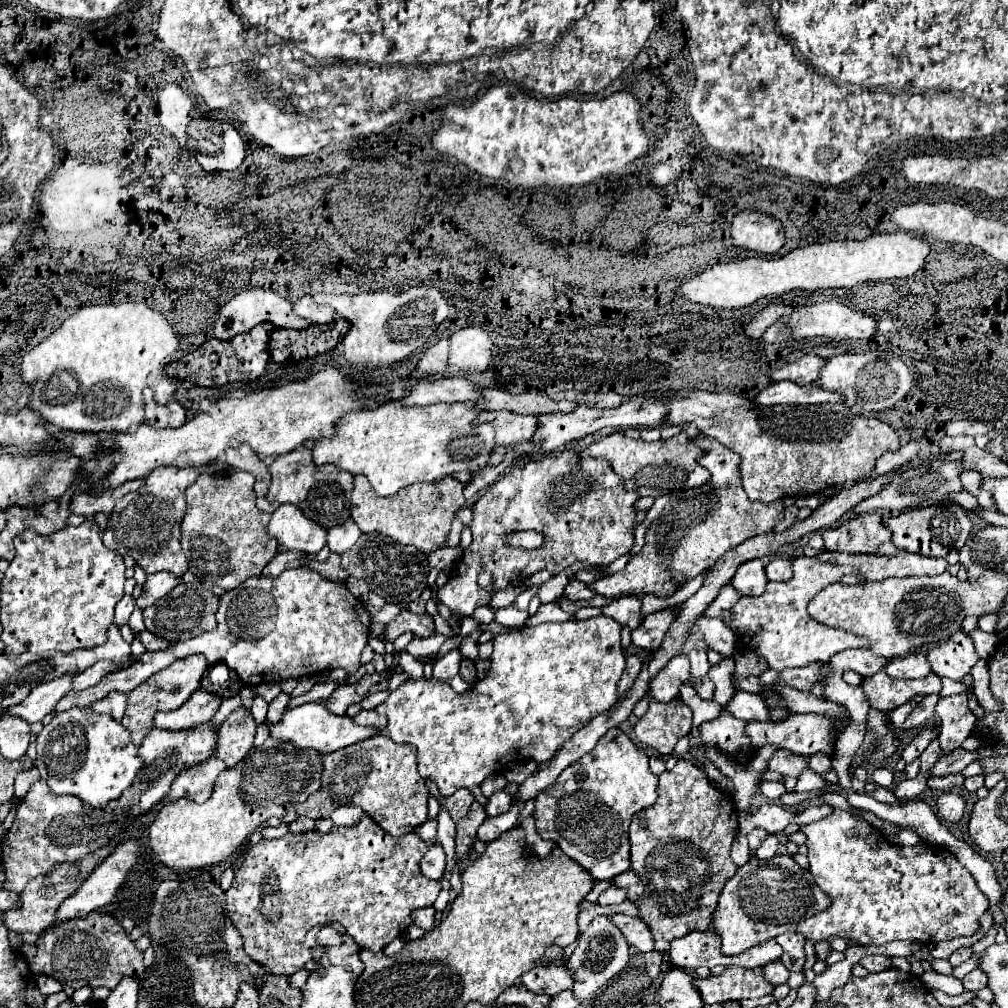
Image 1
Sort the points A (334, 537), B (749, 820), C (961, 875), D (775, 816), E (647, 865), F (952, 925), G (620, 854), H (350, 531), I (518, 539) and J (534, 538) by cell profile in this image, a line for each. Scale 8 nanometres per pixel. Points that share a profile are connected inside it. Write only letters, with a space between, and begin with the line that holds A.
A H
B D
C F
E
G
I J

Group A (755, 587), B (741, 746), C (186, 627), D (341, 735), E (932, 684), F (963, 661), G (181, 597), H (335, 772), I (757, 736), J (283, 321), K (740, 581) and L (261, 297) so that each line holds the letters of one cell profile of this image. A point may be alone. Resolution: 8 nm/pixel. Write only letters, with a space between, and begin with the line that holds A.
A K
B
C G
D
E
F
H
I
J L

